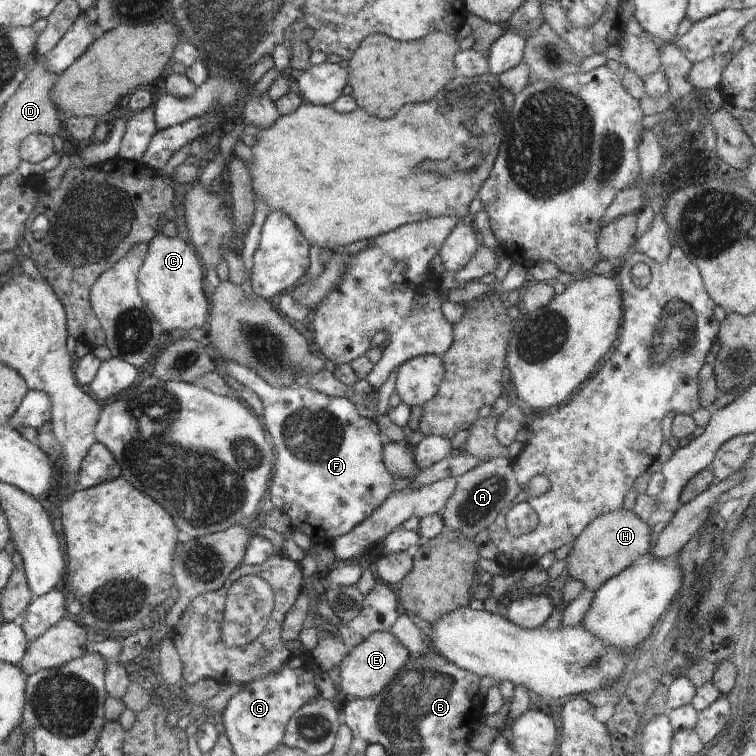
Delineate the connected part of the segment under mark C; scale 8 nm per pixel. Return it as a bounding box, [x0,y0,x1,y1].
[137,234,210,337]

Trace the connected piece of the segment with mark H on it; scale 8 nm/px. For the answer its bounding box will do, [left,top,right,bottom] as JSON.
[565,507,652,593]

